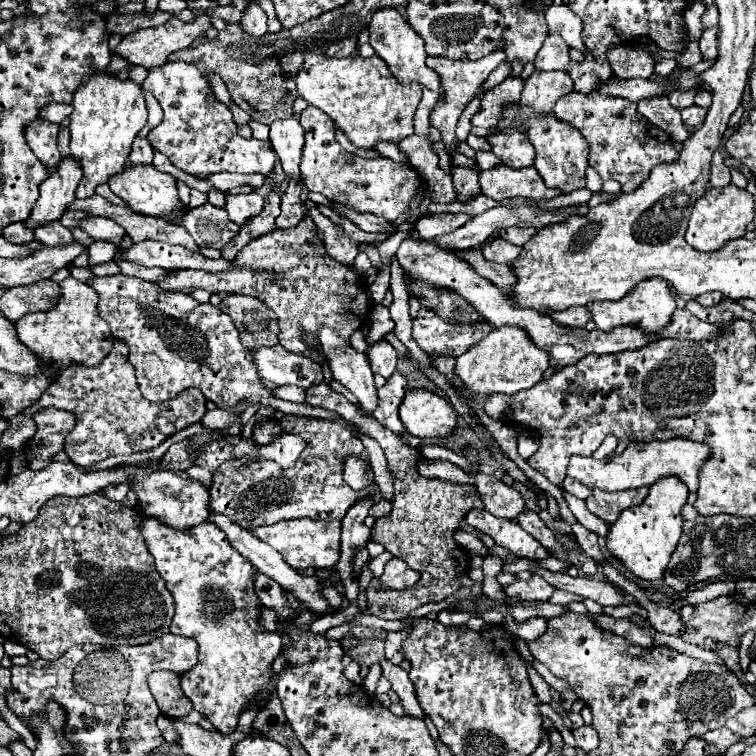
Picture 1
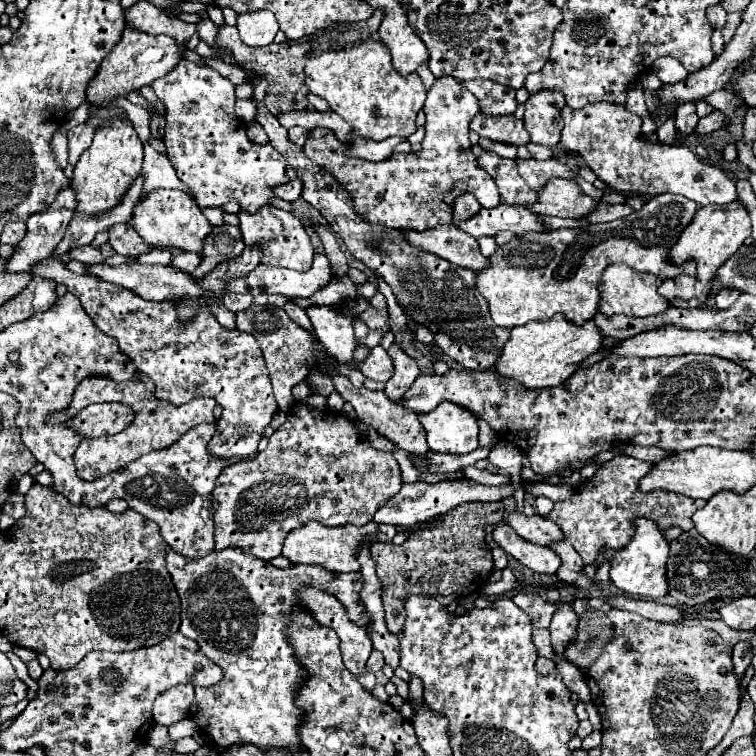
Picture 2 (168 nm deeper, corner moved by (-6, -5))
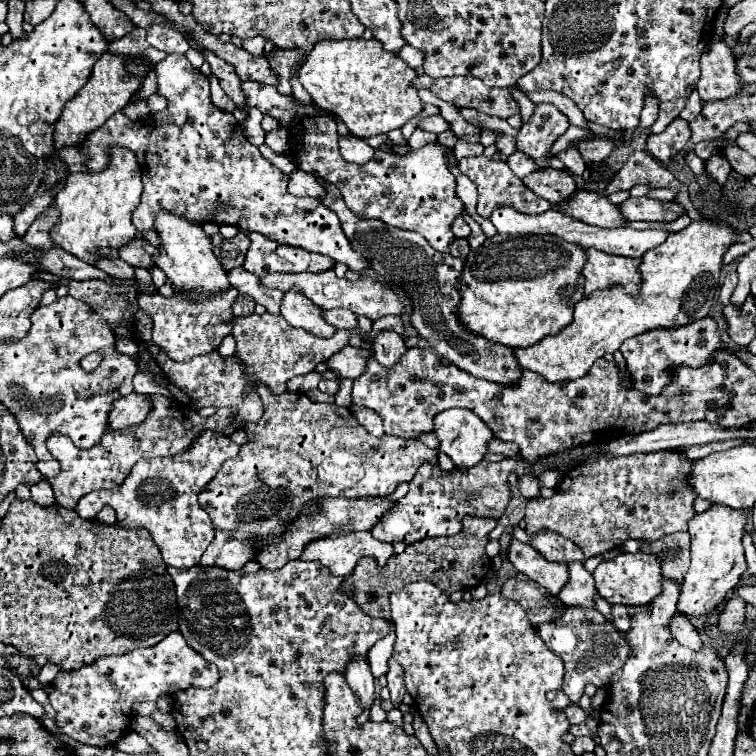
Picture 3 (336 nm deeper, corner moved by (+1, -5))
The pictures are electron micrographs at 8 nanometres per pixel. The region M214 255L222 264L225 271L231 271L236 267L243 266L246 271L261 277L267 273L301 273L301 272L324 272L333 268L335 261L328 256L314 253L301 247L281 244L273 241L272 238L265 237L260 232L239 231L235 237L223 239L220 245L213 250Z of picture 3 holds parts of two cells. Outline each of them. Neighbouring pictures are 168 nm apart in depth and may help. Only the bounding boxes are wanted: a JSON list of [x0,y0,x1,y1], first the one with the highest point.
[[213,230,250,271],[244,232,335,277]]

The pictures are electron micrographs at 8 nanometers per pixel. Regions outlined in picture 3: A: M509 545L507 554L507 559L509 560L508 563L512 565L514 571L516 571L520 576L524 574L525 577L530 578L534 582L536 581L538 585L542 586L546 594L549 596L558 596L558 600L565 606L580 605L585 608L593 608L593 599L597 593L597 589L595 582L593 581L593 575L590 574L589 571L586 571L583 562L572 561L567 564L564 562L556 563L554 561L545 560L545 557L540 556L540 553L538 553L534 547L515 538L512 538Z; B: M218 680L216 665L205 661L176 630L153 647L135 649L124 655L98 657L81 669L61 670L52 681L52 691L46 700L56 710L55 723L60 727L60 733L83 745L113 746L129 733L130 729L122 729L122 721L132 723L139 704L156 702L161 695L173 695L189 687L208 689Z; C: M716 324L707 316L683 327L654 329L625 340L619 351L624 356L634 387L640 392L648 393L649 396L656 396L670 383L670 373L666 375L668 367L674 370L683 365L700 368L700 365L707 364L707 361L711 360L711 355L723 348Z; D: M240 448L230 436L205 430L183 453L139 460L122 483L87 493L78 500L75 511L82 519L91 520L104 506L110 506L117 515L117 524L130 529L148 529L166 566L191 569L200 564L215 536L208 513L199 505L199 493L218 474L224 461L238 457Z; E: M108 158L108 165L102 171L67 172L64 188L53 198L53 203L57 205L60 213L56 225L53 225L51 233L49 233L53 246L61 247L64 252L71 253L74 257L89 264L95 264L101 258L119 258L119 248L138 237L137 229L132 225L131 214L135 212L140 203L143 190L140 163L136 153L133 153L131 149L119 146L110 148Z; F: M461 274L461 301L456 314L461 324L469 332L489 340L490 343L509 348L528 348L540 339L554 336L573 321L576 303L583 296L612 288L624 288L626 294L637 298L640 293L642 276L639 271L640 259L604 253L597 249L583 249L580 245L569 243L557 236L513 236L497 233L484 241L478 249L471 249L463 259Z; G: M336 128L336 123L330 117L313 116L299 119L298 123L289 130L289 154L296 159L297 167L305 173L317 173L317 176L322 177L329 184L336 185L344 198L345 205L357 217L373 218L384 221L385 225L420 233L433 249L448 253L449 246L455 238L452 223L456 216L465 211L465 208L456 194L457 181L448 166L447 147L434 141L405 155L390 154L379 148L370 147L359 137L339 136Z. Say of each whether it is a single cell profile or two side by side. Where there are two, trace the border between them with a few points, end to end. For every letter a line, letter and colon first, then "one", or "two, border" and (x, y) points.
A: two, border (568, 564), (567, 581), (558, 595)
B: one
C: one
D: one
E: one
F: two, border (586, 250), (586, 260), (581, 269), (584, 279), (582, 282), (583, 295)
G: two, border (339, 136), (337, 140), (339, 154), (350, 162), (365, 163), (376, 149)

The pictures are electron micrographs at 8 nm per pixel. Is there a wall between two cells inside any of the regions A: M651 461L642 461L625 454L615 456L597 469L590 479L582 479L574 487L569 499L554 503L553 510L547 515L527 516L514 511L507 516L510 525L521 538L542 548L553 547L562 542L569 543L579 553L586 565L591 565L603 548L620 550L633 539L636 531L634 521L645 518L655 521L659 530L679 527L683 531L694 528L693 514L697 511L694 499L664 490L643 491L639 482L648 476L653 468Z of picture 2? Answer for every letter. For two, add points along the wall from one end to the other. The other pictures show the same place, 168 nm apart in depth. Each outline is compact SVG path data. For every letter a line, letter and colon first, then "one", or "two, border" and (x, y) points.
A: two, border (541, 516), (552, 520), (565, 535), (566, 541)

